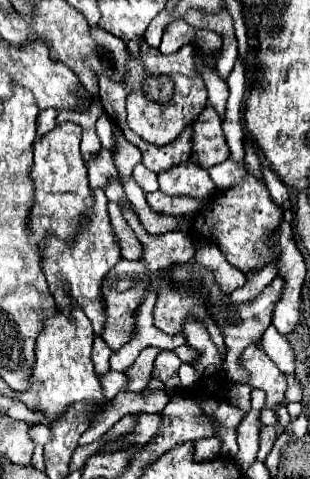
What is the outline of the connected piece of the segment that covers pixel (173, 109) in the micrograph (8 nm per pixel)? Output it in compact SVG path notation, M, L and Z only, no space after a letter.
M142 39L139 43L139 50L144 59L144 65L150 73L166 73L174 81L174 99L170 105L158 105L158 103L148 101L142 93L132 93L126 103L128 125L144 141L154 143L154 145L166 145L166 143L172 143L180 135L184 125L194 123L198 119L200 111L206 107L206 101L208 101L206 85L204 85L200 73L196 73L196 67L194 67L196 51L192 45L184 45L172 55L162 55L158 49L152 49L145 39Z

